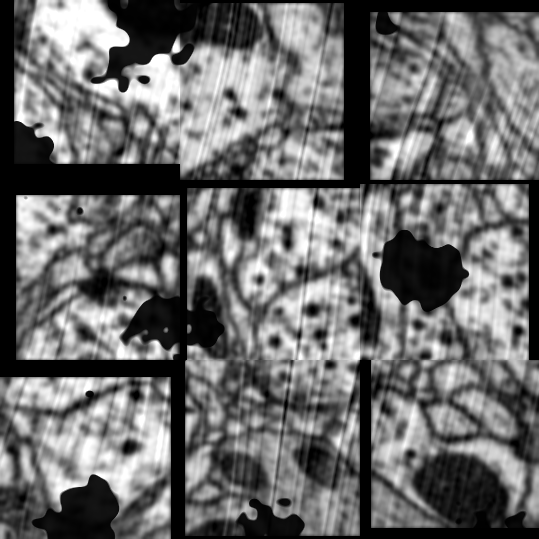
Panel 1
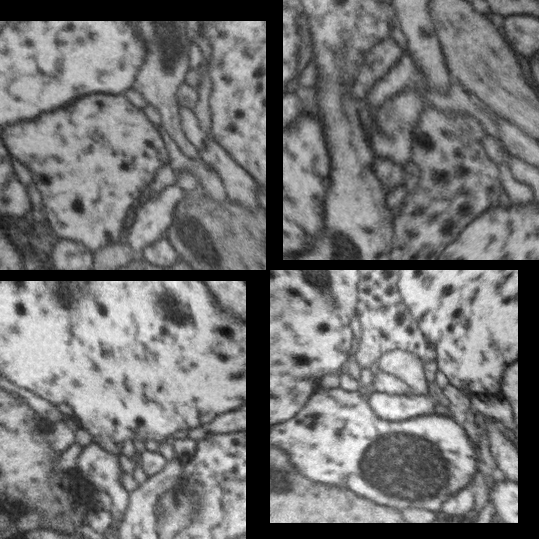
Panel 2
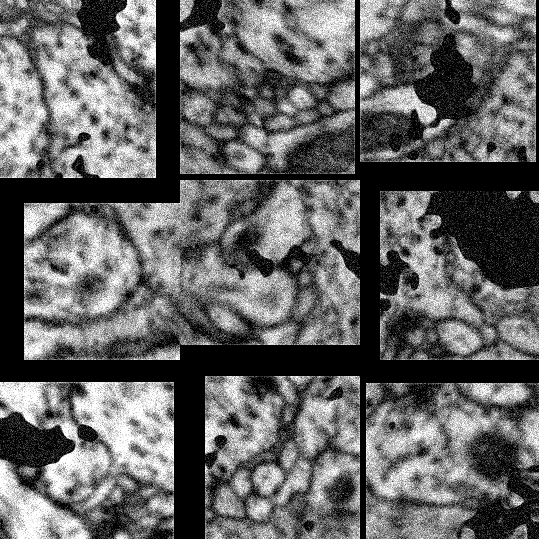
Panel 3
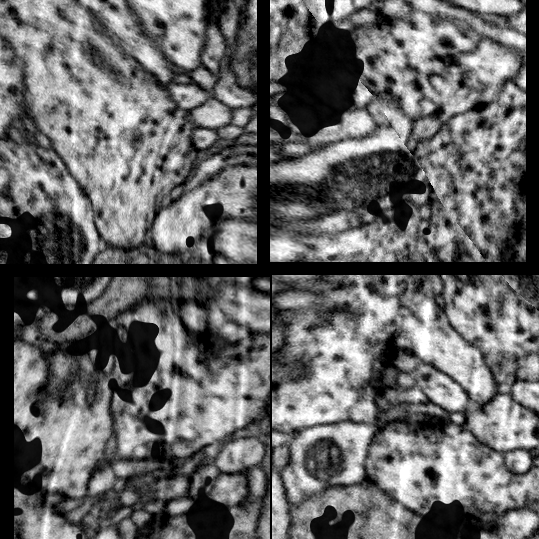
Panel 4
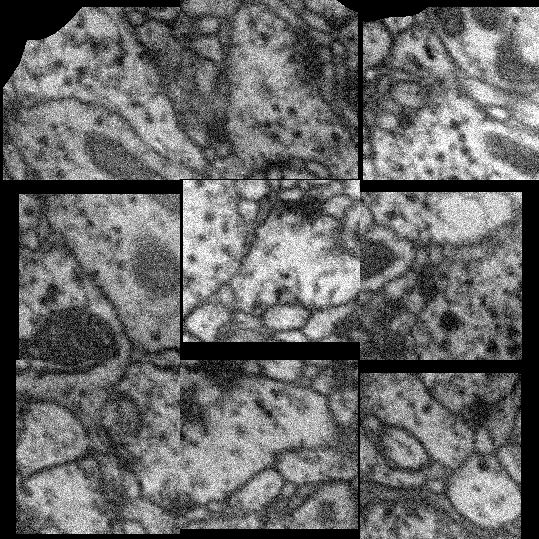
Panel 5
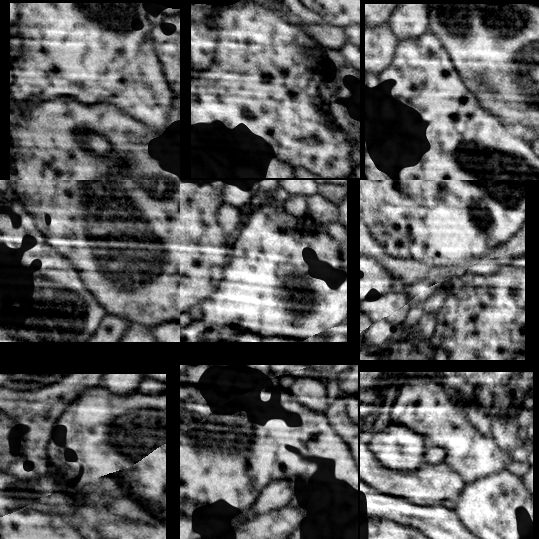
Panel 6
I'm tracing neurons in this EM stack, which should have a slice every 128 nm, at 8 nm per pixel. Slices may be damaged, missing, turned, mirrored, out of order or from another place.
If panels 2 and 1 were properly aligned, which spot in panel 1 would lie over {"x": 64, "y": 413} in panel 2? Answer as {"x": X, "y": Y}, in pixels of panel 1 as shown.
{"x": 147, "y": 116}

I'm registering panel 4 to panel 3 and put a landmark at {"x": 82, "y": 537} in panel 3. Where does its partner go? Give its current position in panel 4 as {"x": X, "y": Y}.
{"x": 74, "y": 518}

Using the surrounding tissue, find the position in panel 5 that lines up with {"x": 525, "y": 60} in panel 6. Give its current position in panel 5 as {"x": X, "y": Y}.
{"x": 514, "y": 37}

